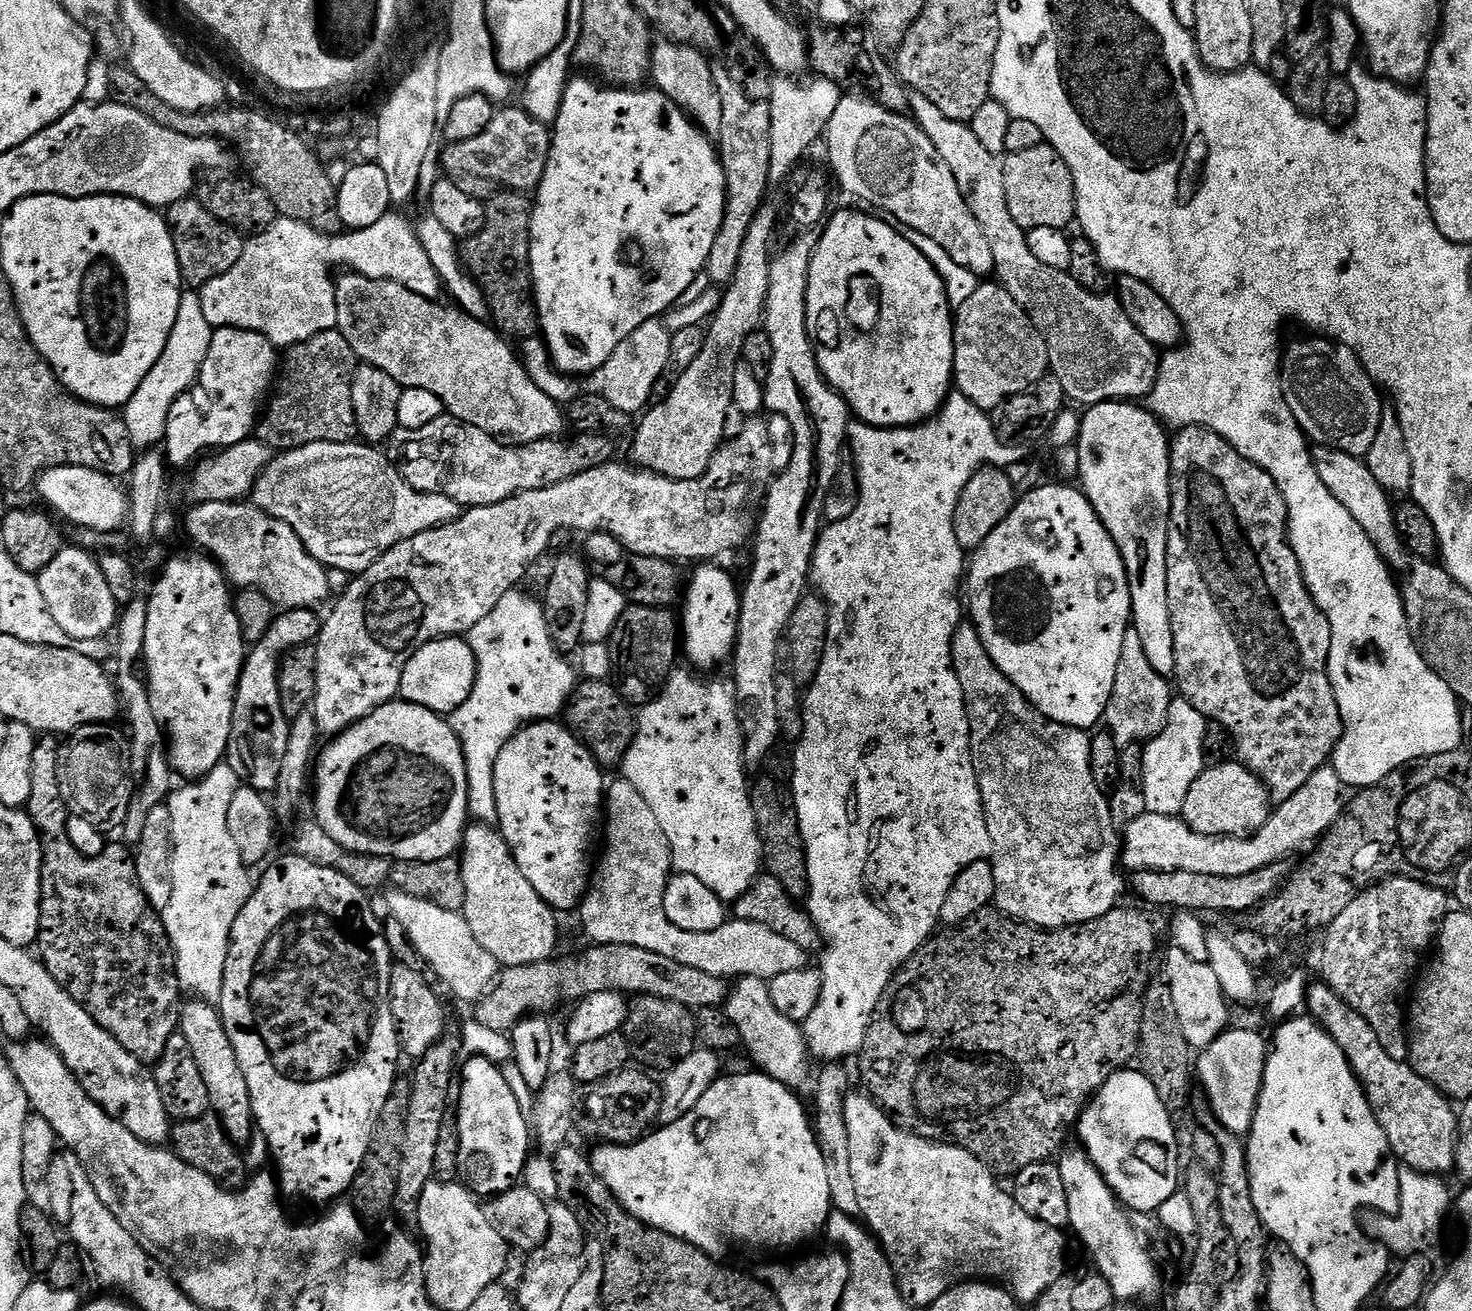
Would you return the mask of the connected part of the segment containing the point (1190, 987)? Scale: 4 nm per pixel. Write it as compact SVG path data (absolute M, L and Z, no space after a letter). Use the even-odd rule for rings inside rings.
M1175 946L1169 947L1166 981L1171 993L1174 994L1175 1009L1178 1010L1182 1031L1192 1050L1203 1050L1206 1046L1210 1046L1210 1042L1214 1042L1222 1033L1228 1031L1230 1004L1209 964L1194 962L1190 954L1182 954L1182 950L1178 950Z

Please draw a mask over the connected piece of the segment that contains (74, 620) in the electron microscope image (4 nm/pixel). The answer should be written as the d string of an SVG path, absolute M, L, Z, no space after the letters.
M65 546L50 564L38 573L42 598L50 610L50 618L70 634L72 640L98 640L117 627L118 605L110 586L102 575L97 557L89 549Z

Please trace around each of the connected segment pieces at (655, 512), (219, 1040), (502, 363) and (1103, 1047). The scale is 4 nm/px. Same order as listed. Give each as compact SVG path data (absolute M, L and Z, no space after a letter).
M775 414L769 415L767 418L769 420L764 420L765 418L749 419L739 436L733 440L725 439L716 453L714 453L709 468L705 470L701 477L693 480L675 480L656 472L648 472L646 469L637 466L629 466L630 468L627 468L624 464L609 462L597 468L586 470L577 476L566 478L554 486L546 486L542 490L526 490L525 492L519 492L516 496L506 498L502 502L494 502L490 506L468 508L458 519L451 520L449 524L439 524L438 527L426 530L422 534L414 534L414 538L406 538L406 542L398 542L398 546L386 550L365 572L353 575L349 579L348 589L335 597L336 605L333 606L332 613L328 617L326 615L323 617L320 634L314 641L316 666L314 669L312 703L310 705L311 714L316 719L317 733L321 737L328 736L324 738L335 738L344 729L349 728L351 724L365 720L375 708L381 708L383 704L389 703L400 687L404 663L408 661L410 653L422 644L429 644L431 640L442 640L445 636L459 637L461 634L467 634L482 618L486 618L486 614L490 614L490 610L494 610L494 606L498 606L500 599L519 585L516 583L527 574L532 560L538 559L544 551L549 551L550 537L554 530L571 528L573 533L576 534L605 532L614 538L618 538L618 542L622 542L625 553L632 556L653 556L654 558L662 558L673 562L685 562L684 560L712 562L720 558L716 556L724 556L727 552L732 552L735 548L742 547L747 540L749 543L753 539L758 517L764 507L764 498L768 494L768 485L781 472L786 470L786 466L792 457L792 427L790 422L786 422L784 416Z
M185 999L178 1008L178 1031L186 1038L190 1054L194 1054L194 1062L198 1062L202 1082L206 1082L209 1109L220 1119L228 1137L233 1142L241 1142L254 1128L252 1099L219 1011L207 1000Z
M344 274L341 280L335 281L336 285L336 326L335 331L342 334L342 338L346 338L346 342L350 342L350 346L354 350L357 361L372 364L378 370L386 370L386 374L390 374L390 378L394 378L394 382L400 384L401 389L417 388L418 390L430 390L430 394L434 394L444 404L444 410L447 415L454 417L456 420L466 422L470 426L474 426L478 430L482 430L486 434L503 438L505 441L511 442L513 445L533 444L539 440L547 440L549 438L560 438L565 435L566 429L566 412L561 405L554 402L554 398L547 397L542 394L542 390L538 390L538 386L534 386L534 382L530 382L530 374L526 374L524 369L524 361L520 359L517 349L501 333L497 332L491 323L483 320L476 320L474 317L460 310L456 306L443 308L443 303L427 300L422 298L422 294L414 294L414 290L406 290L406 286L402 286L398 282L390 282L389 280L371 280L365 276L355 274Z
M989 906L966 918L966 922L945 927L945 932L940 930L929 936L928 941L908 959L898 973L898 980L908 984L904 986L911 986L919 992L926 1002L929 1011L928 1024L915 1034L903 1032L892 1018L893 993L887 991L882 994L876 1013L872 1015L872 1025L868 1028L864 1047L858 1056L860 1076L864 1079L863 1091L891 1116L897 1128L902 1128L911 1135L921 1136L924 1140L947 1142L958 1148L965 1148L987 1168L992 1169L993 1173L1015 1174L1026 1170L1026 1166L1034 1166L1034 1162L1051 1161L1065 1147L1064 1139L1067 1138L1068 1131L1077 1127L1089 1100L1114 1073L1127 1069L1137 1059L1142 1030L1143 996L1150 981L1149 974L1144 973L1144 963L1156 952L1156 924L1146 913L1139 912L1136 908L1124 907L1111 908L1109 912L1102 914L1102 918L1094 918L1085 924L1070 924L1066 928L1045 930L1034 924L1013 920L1011 916L1005 916L1003 912Z

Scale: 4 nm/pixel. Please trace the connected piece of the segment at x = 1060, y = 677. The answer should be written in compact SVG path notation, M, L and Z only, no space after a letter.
M1064 482L1055 483L1044 484L1041 488L1026 493L1025 496L1023 493L1002 522L1002 526L998 526L998 530L994 530L994 534L990 534L990 538L986 538L986 542L982 542L982 546L978 546L971 553L970 563L966 568L966 608L970 613L971 623L975 624L982 638L982 646L986 646L994 666L998 666L998 670L1002 670L1002 674L1006 674L1006 678L1014 682L1018 690L1022 690L1024 697L1040 713L1054 722L1071 728L1092 730L1097 727L1096 723L1099 725L1103 721L1104 711L1110 702L1110 694L1114 690L1114 674L1118 674L1122 638L1126 638L1126 630L1132 619L1132 599L1124 559L1114 538L1100 520L1100 515L1092 509L1092 503L1079 487L1069 486Z

